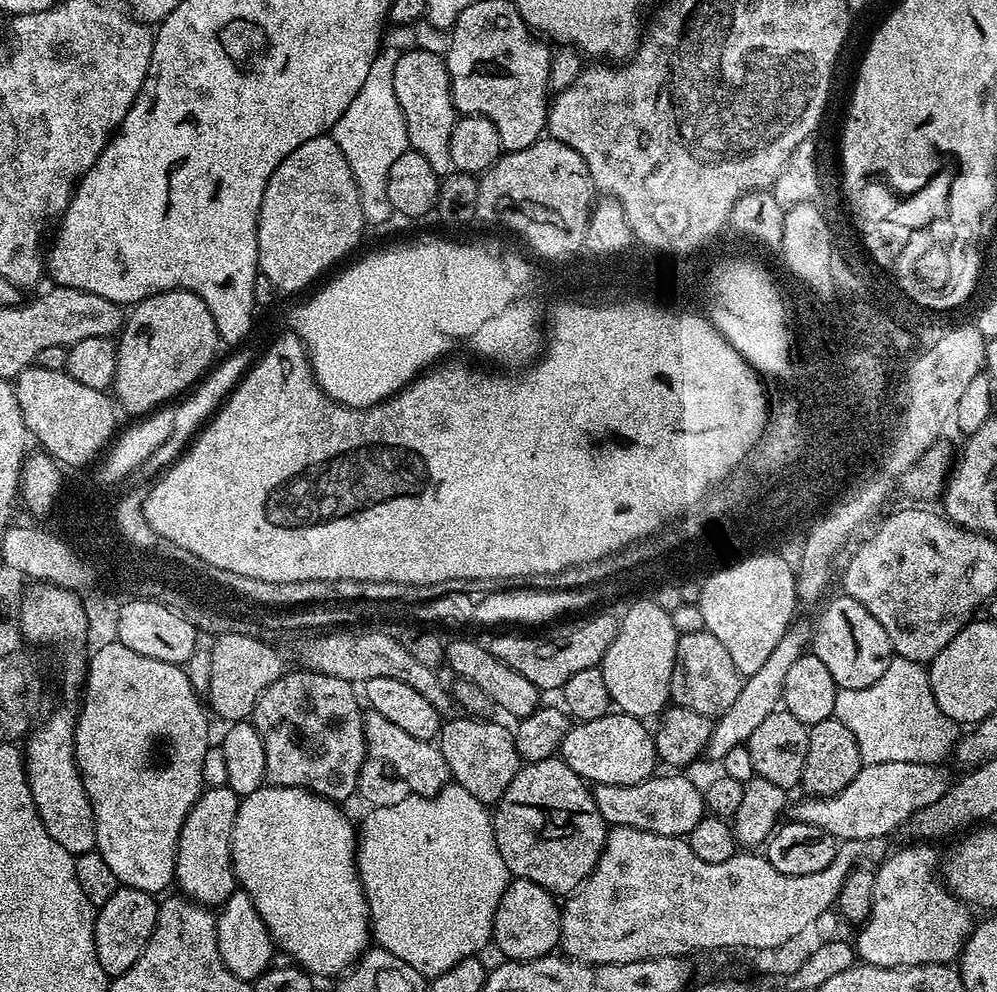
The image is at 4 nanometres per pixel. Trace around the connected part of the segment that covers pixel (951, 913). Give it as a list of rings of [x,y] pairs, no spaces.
[[[912,842],[909,848],[900,848],[897,852],[895,849],[879,861],[878,867],[875,869],[876,881],[872,887],[872,915],[863,924],[859,925],[857,932],[860,933],[857,934],[856,940],[854,936],[856,955],[863,963],[870,966],[882,966],[883,968],[905,968],[906,966],[922,966],[923,964],[952,964],[963,953],[964,943],[971,936],[974,927],[974,919],[972,920],[973,909],[964,901],[956,899],[938,879],[938,852],[936,856],[936,852],[932,848],[935,847],[928,842]]]

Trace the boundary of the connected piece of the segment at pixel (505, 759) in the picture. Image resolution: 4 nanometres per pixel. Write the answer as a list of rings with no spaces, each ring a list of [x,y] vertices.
[[[457,715],[457,720],[445,719],[440,726],[438,747],[446,758],[451,779],[462,790],[467,790],[486,806],[495,805],[506,794],[506,786],[514,782],[514,774],[522,766],[513,729],[504,724],[495,724],[492,718],[469,718]]]

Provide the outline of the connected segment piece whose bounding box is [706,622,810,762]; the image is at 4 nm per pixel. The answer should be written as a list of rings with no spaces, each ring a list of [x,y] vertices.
[[[793,623],[791,628],[782,634],[778,646],[774,646],[774,651],[766,657],[766,662],[759,670],[754,670],[754,674],[743,677],[740,685],[738,699],[722,715],[715,717],[710,742],[708,743],[707,759],[722,762],[734,746],[747,744],[750,734],[758,730],[758,726],[765,718],[770,718],[772,712],[781,707],[784,699],[784,687],[786,686],[786,673],[794,667],[794,662],[802,658],[810,648],[810,628],[809,625]]]

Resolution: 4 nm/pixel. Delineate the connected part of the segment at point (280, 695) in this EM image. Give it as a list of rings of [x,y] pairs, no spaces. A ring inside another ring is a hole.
[[[307,670],[285,671],[260,695],[252,711],[250,722],[266,746],[265,781],[273,788],[304,788],[316,792],[333,802],[345,802],[357,795],[358,774],[368,756],[364,737],[364,717],[361,697],[354,689],[353,681],[334,678],[330,674],[318,674]]]

